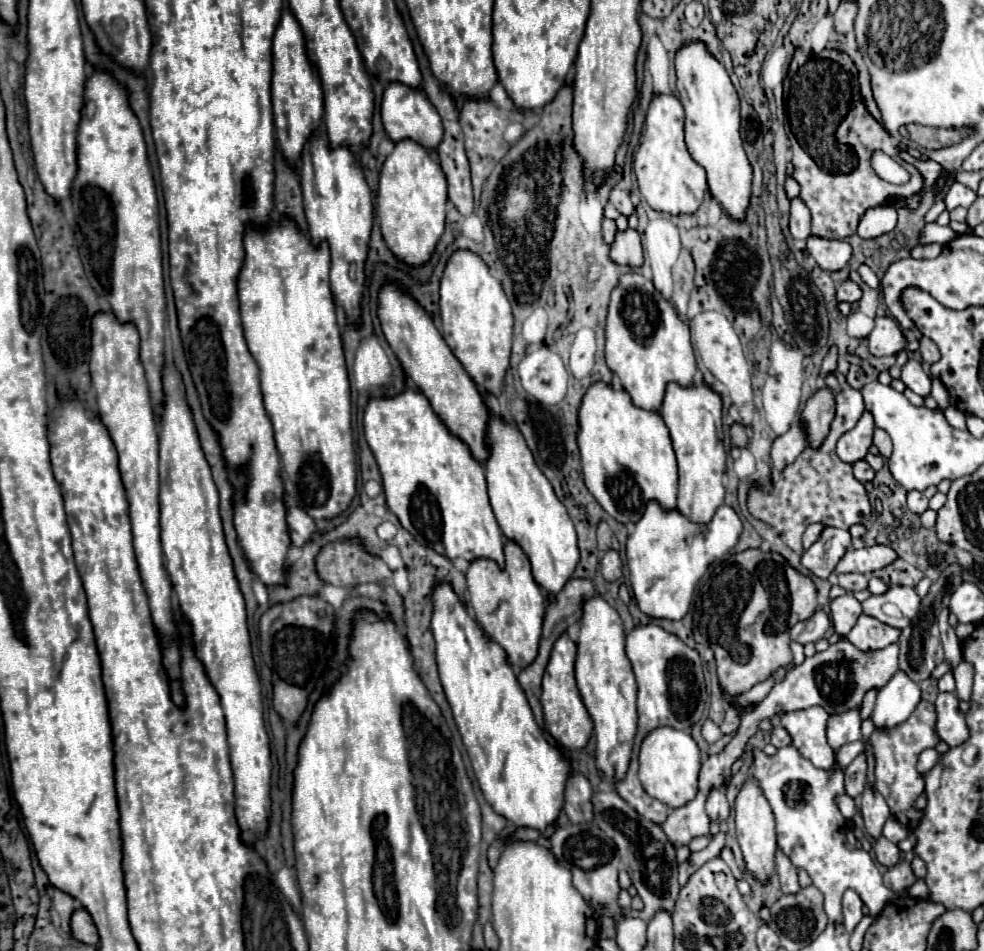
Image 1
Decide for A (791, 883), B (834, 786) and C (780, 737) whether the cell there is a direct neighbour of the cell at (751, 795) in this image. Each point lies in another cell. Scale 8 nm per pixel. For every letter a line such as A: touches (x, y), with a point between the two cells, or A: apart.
A: touches (774, 857)
B: touches (769, 805)
C: apart

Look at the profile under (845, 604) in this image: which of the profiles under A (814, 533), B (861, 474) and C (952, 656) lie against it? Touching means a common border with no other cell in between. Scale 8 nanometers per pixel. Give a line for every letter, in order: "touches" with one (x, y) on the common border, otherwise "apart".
A: apart
B: apart
C: apart

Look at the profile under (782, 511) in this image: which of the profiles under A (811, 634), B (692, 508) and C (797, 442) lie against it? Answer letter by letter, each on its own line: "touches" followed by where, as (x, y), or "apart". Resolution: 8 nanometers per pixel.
A: apart
B: apart
C: touches (790, 463)

